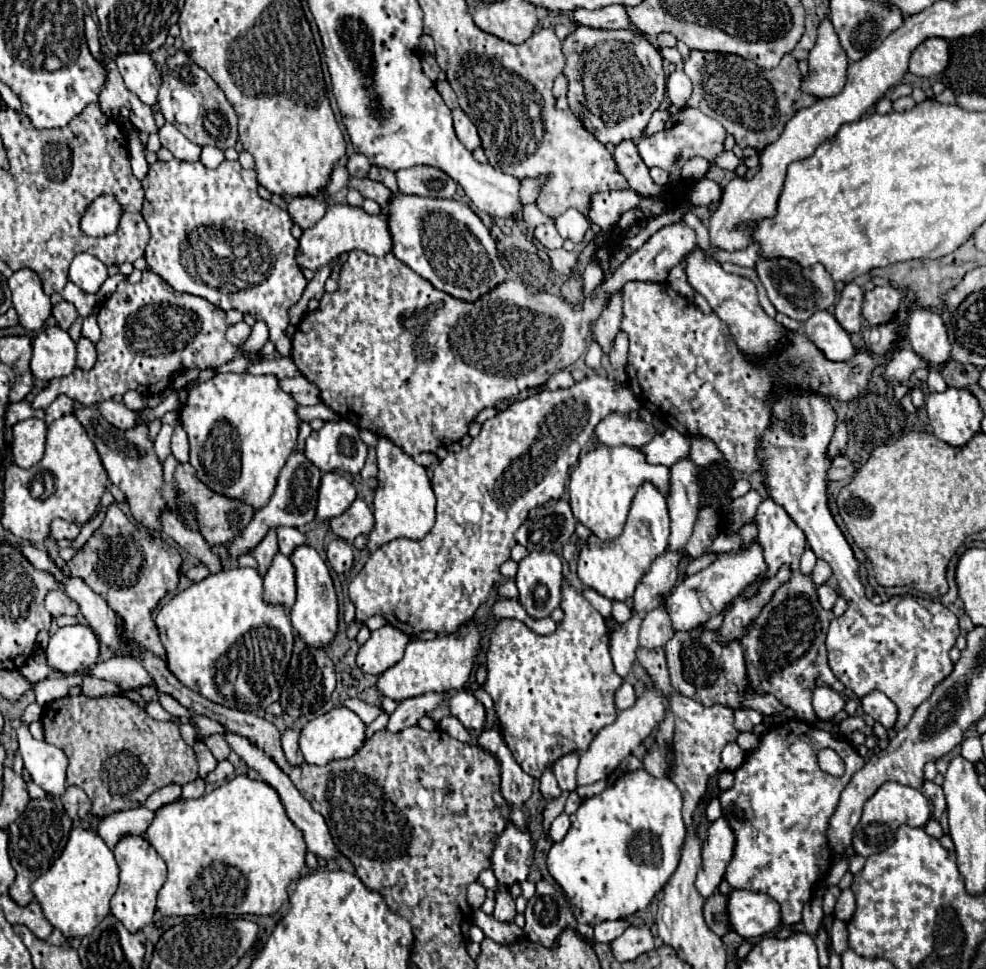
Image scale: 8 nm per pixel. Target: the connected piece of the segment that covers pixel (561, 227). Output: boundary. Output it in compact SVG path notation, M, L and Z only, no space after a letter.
M567 209L563 215L555 217L553 221L555 221L559 235L573 243L581 243L591 225L591 221L587 217L583 217L577 209Z

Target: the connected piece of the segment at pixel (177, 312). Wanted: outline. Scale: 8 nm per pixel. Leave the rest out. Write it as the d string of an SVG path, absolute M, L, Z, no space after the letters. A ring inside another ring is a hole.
M149 269L143 271L139 283L131 285L129 281L121 281L117 285L117 291L99 309L97 323L101 339L93 369L75 369L67 377L53 379L33 399L33 407L45 409L59 395L69 395L69 399L83 405L97 405L111 397L121 397L127 391L161 393L183 369L219 367L241 357L239 347L225 339L225 311L197 295L173 291L169 283Z

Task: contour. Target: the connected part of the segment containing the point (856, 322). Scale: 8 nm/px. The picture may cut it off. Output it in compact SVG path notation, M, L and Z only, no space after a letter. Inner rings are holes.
M847 283L835 305L835 319L843 325L847 333L857 333L861 327L861 305L863 289L855 283Z

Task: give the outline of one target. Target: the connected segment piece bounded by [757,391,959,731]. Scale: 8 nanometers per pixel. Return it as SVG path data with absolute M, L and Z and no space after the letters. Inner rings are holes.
M777 391L771 411L773 425L765 431L757 449L763 471L767 473L765 485L769 497L787 511L799 529L803 529L813 553L831 565L839 581L839 591L847 599L847 611L833 619L827 631L829 667L857 697L863 697L873 689L885 693L899 711L893 731L901 731L915 709L929 699L935 685L953 671L949 651L959 637L957 617L937 601L897 597L897 601L873 605L865 597L865 589L857 577L855 555L837 527L825 497L825 471L831 463L827 445L835 431L835 411L831 409L831 403L817 395L803 395L801 391Z

